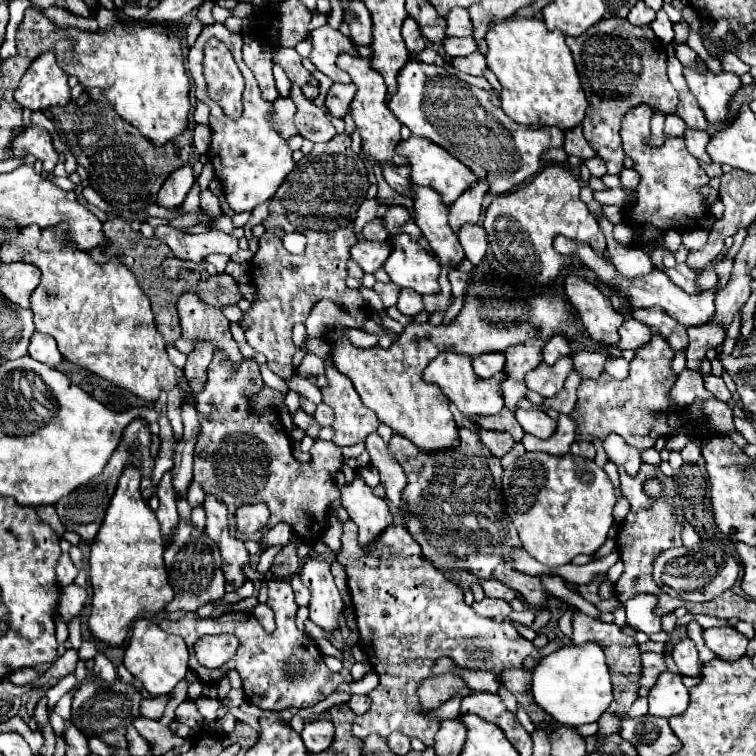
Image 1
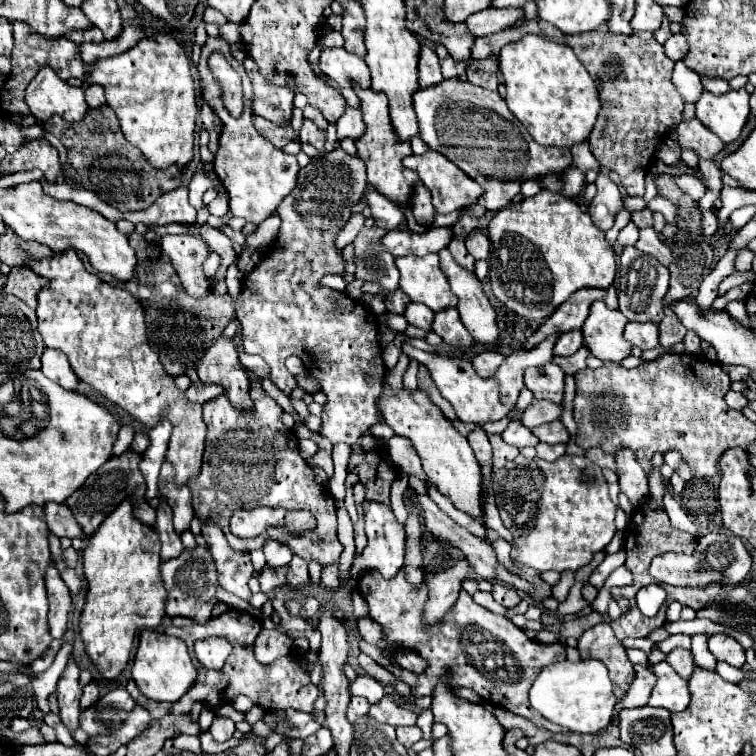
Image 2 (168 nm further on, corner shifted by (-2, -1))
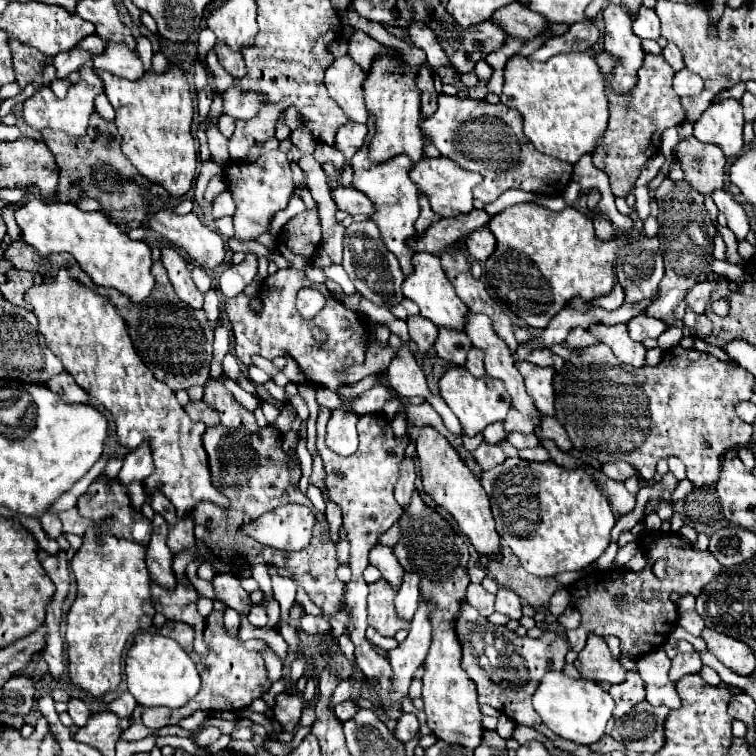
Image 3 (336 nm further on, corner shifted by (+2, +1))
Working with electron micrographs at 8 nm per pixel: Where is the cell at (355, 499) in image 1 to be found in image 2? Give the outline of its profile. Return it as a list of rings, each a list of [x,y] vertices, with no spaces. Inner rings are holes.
[[[363,502],[365,508],[365,532],[367,532],[367,548],[363,550],[363,554],[353,562],[351,566],[351,576],[353,580],[357,580],[365,570],[379,570],[383,578],[393,578],[397,576],[397,572],[403,566],[403,552],[405,552],[405,530],[403,526],[397,522],[397,518],[393,516],[393,510],[385,504],[377,504],[377,502]]]

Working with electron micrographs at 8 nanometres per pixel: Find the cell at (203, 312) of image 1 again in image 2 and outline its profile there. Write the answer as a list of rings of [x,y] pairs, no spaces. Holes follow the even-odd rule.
[[[223,336],[217,338],[203,360],[197,364],[197,374],[203,384],[223,386],[229,402],[237,410],[253,410],[247,370],[241,366],[231,340],[225,340]]]

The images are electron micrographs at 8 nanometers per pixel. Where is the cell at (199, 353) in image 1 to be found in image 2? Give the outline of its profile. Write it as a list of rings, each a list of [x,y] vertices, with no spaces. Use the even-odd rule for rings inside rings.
[[[191,384],[191,388],[185,392],[187,400],[197,402],[197,404],[205,404],[213,398],[217,398],[223,392],[221,386],[207,386],[207,384]]]

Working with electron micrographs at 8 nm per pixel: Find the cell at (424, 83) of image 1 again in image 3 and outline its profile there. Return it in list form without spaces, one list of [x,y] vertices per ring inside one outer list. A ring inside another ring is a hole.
[[[441,92],[437,110],[421,120],[421,130],[441,156],[483,176],[483,182],[473,188],[473,196],[483,204],[495,202],[509,188],[539,194],[563,194],[571,182],[573,166],[569,162],[557,162],[557,158],[549,158],[547,154],[537,154],[535,146],[521,130],[521,114],[501,102],[489,104],[487,100]]]

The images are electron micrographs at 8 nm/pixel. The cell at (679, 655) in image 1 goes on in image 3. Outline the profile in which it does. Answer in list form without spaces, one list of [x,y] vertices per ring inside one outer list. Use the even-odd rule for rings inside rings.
[[[691,652],[691,654],[677,654],[673,658],[673,664],[671,664],[671,670],[669,670],[669,678],[673,682],[677,682],[681,676],[685,674],[691,674],[691,672],[699,672],[701,670],[701,658],[697,652]]]

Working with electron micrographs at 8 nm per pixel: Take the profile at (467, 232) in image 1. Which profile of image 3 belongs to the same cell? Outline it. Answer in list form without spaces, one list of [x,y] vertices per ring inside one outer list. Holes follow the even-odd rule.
[[[479,228],[465,238],[465,248],[475,260],[487,260],[495,250],[495,238],[489,228]]]

